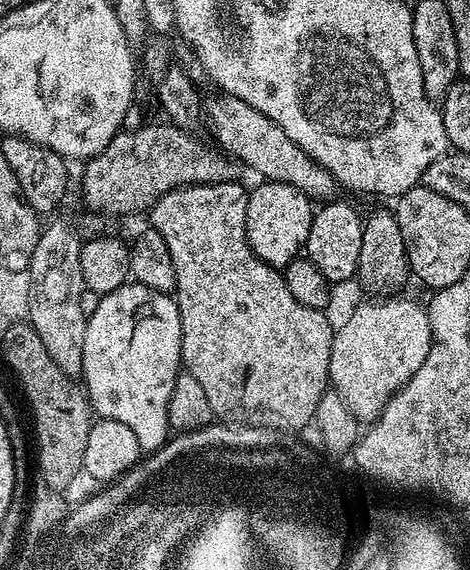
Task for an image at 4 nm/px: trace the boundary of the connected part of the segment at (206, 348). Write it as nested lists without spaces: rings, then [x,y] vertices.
[[[240,181],[224,182],[223,184],[211,184],[210,186],[184,186],[178,190],[167,192],[158,200],[153,209],[148,211],[147,218],[150,218],[152,229],[167,240],[167,248],[171,248],[171,260],[175,260],[177,269],[177,289],[175,291],[175,301],[177,311],[181,317],[181,361],[184,369],[199,384],[203,384],[203,393],[207,395],[207,400],[211,400],[211,408],[214,415],[221,416],[221,413],[231,413],[238,410],[241,414],[250,414],[250,419],[260,420],[262,423],[277,426],[296,426],[302,428],[313,418],[320,398],[326,393],[330,385],[329,365],[331,364],[331,344],[333,343],[334,327],[329,327],[329,322],[325,310],[307,308],[291,296],[291,288],[287,288],[287,280],[284,273],[276,266],[269,266],[249,247],[249,237],[245,231],[247,224],[247,204],[249,203],[249,190],[241,187]]]

